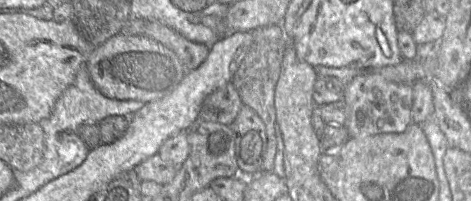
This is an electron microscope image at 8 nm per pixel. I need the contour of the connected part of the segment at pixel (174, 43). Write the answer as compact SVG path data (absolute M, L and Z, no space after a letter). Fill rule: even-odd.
M145 21L145 35L173 51L187 72L195 70L207 58L210 46L192 42L159 21Z

